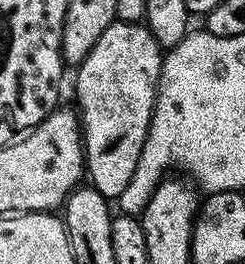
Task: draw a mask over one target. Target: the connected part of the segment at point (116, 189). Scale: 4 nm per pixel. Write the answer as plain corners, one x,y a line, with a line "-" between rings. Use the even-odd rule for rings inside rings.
115,20
102,32
88,56
77,65
78,81
74,84
74,92
78,95
76,108
80,113
85,171
91,187
107,200
117,200
135,174
136,163
142,153
150,129
151,115
154,113
163,55
161,46
145,25

